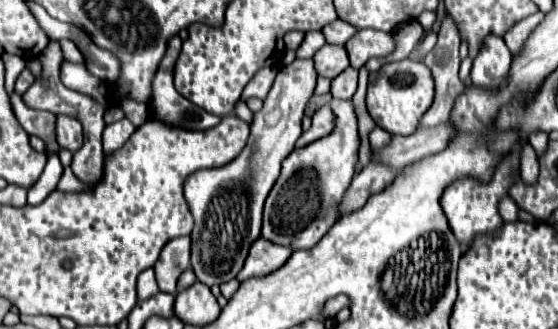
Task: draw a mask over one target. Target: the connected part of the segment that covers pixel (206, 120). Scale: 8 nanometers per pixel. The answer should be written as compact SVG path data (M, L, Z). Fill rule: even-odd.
M174 35L168 41L166 55L160 61L160 67L152 79L152 99L150 99L150 115L154 115L156 121L164 121L168 125L180 125L184 127L188 121L192 121L192 129L210 129L216 127L222 119L206 113L204 109L194 107L190 101L186 101L172 83L172 69L176 63L176 57L180 53L180 37Z

